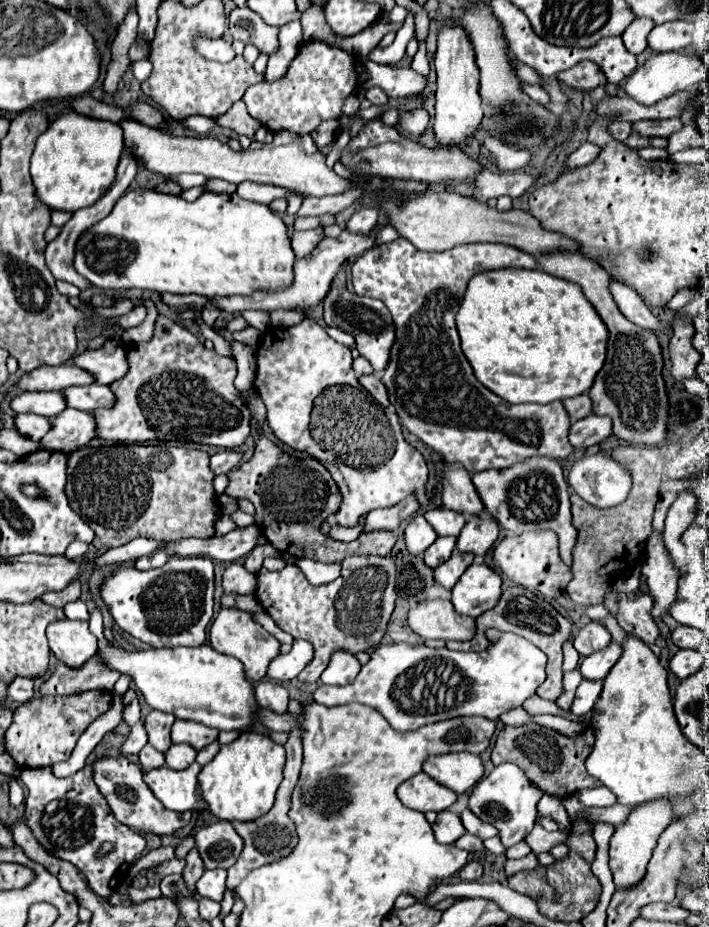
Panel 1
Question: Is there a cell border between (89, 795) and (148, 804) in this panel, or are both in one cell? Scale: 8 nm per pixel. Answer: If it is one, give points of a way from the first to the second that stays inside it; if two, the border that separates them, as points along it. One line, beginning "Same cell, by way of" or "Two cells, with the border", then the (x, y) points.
Two cells, with the border (90, 762), (94, 783), (112, 808), (116, 819), (132, 829), (137, 829), (142, 834)

